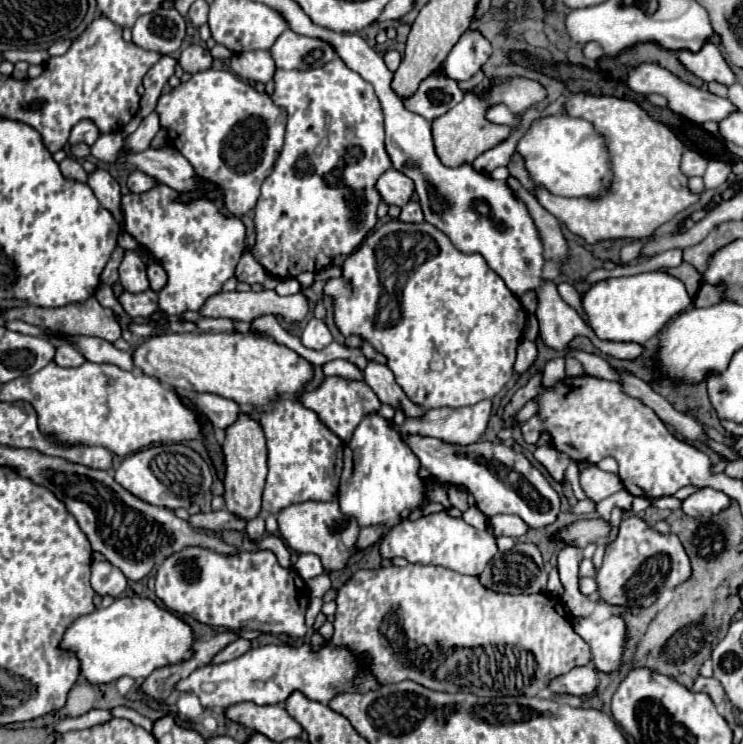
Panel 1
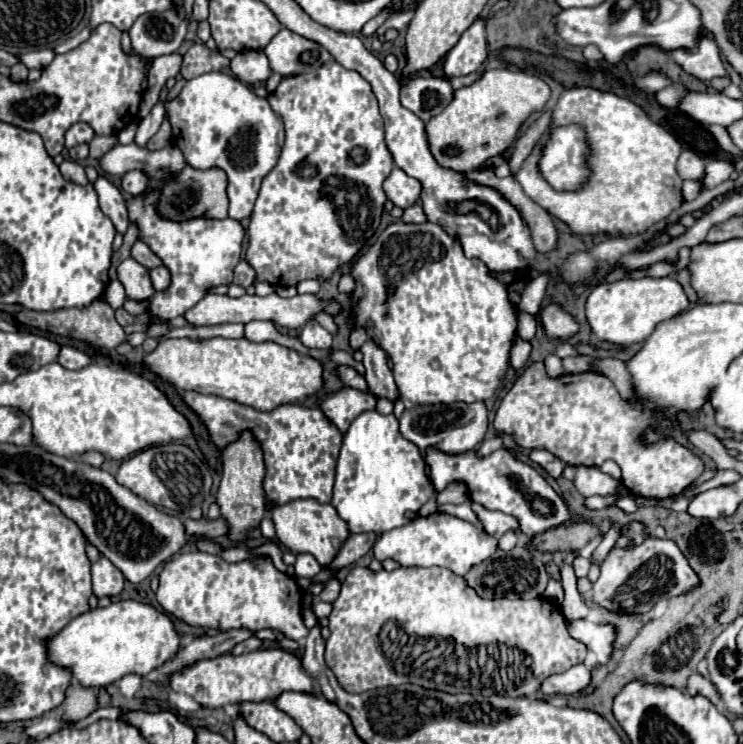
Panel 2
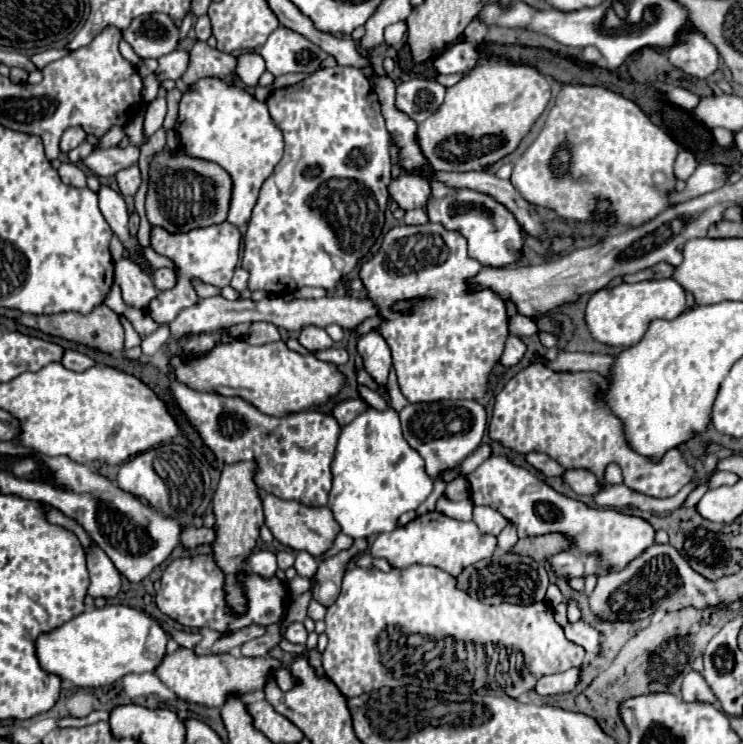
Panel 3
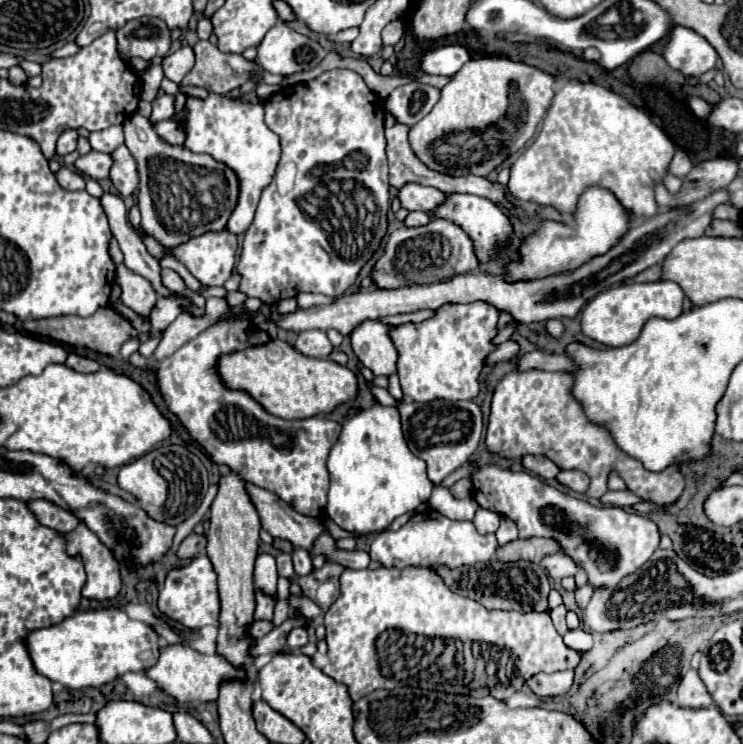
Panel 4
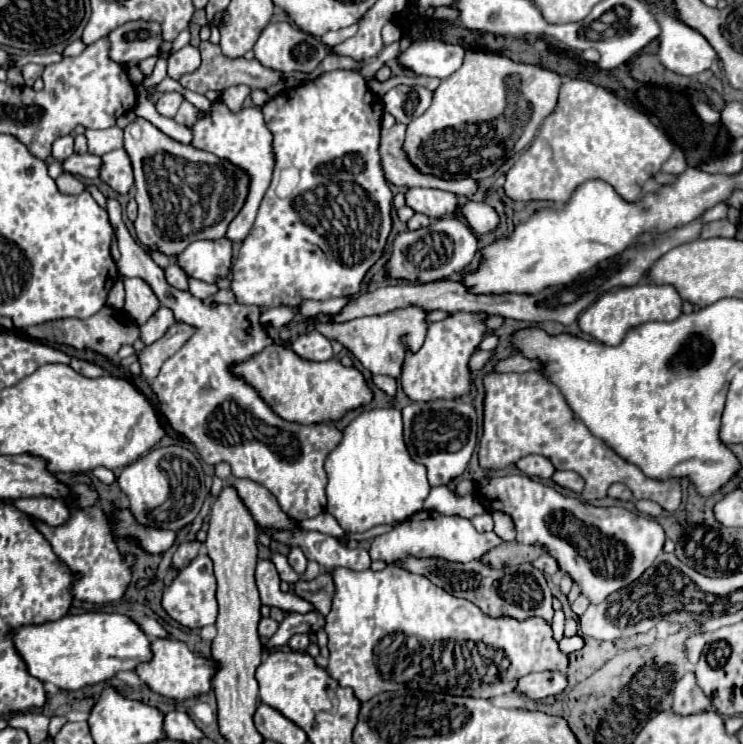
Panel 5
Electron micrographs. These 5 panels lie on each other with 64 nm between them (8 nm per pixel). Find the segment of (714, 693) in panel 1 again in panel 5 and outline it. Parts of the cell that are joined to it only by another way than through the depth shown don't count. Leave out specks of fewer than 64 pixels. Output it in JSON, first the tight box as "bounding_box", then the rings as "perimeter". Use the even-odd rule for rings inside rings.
{"bounding_box":[672,672,712,716],"perimeter":[[[688,672],[674,688],[672,710],[686,716],[686,714],[696,714],[696,712],[710,710],[710,708],[712,708],[712,702],[708,702],[708,696],[696,684],[694,672]]]}

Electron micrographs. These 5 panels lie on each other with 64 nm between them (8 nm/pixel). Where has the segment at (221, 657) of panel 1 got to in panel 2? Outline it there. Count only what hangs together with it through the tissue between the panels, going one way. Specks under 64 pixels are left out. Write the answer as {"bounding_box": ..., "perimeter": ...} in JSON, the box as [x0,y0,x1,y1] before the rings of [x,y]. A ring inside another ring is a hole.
{"bounding_box":[230,638,262,656],"perimeter":[[[248,638],[248,640],[240,642],[240,646],[234,646],[234,648],[230,650],[230,654],[238,656],[238,654],[244,654],[244,652],[254,652],[254,650],[260,648],[260,644],[262,644],[262,640],[258,640],[258,638]]]}

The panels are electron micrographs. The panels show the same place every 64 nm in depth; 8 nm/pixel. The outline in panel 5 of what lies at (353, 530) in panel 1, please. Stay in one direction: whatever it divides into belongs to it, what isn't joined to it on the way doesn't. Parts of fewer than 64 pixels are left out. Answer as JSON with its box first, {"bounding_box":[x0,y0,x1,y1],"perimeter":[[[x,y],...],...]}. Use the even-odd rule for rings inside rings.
{"bounding_box":[232,480,300,530],"perimeter":[[[232,480],[232,486],[236,486],[238,496],[244,500],[258,526],[272,526],[272,530],[300,530],[300,524],[280,510],[280,504],[264,486],[252,480]]]}

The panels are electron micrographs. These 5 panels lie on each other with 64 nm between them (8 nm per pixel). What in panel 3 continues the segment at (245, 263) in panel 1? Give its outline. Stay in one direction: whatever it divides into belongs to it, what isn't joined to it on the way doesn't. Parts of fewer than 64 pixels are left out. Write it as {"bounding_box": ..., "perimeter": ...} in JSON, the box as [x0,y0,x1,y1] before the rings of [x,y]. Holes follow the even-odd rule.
{"bounding_box":[230,266,248,292],"perimeter":[[[238,266],[238,268],[234,270],[234,278],[232,278],[230,286],[232,286],[234,290],[238,290],[238,292],[244,292],[244,290],[248,288],[248,272],[246,272],[242,266]]]}

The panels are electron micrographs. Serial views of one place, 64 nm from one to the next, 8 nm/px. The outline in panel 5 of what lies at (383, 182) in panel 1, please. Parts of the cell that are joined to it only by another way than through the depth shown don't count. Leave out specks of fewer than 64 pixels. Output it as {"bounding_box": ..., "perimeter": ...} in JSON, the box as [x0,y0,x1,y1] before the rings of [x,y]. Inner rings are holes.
{"bounding_box":[406,188,456,218],"perimeter":[[[408,188],[406,206],[410,206],[414,212],[422,212],[430,218],[438,218],[442,214],[454,212],[456,196],[434,188]]]}

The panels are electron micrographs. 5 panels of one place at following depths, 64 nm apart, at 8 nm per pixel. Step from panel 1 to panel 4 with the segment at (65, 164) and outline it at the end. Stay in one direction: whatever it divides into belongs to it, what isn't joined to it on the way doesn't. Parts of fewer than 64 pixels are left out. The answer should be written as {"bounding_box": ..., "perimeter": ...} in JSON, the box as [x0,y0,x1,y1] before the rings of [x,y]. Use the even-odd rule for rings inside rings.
{"bounding_box":[56,166,86,190],"perimeter":[[[62,166],[62,168],[58,170],[56,178],[58,178],[60,186],[66,188],[66,190],[82,190],[82,188],[86,186],[82,174],[76,172],[76,170],[72,170],[72,168],[68,168],[68,166]]]}

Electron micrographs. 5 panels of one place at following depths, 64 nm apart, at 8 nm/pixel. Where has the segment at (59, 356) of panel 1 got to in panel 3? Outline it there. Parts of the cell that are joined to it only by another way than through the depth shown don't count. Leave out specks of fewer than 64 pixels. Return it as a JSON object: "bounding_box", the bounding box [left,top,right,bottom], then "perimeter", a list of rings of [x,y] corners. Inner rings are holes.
{"bounding_box":[62,350,94,372],"perimeter":[[[66,350],[62,356],[62,366],[66,366],[68,370],[74,370],[74,372],[82,372],[82,370],[94,366],[94,360],[76,350]]]}

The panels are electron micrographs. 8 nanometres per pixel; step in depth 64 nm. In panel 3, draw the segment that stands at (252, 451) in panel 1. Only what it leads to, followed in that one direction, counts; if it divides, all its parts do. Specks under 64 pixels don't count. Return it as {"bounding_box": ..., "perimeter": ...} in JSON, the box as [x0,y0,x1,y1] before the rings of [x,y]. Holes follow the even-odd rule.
{"bounding_box":[212,460,264,612],"perimeter":[[[242,460],[234,464],[224,464],[222,468],[222,478],[218,482],[214,500],[212,500],[212,510],[216,514],[216,542],[214,542],[214,560],[218,566],[226,572],[226,592],[228,592],[228,604],[236,612],[244,612],[244,594],[242,586],[236,582],[236,572],[244,568],[244,558],[252,552],[260,526],[264,524],[264,510],[262,510],[262,498],[260,490],[254,482],[258,464],[256,460]]]}

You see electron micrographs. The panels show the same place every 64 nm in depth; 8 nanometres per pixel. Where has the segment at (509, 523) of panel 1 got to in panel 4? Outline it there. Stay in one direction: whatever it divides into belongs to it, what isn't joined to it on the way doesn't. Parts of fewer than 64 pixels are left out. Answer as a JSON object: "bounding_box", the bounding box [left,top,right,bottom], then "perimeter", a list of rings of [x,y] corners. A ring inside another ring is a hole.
{"bounding_box":[474,508,500,534],"perimeter":[[[478,508],[476,510],[476,516],[474,516],[474,526],[480,534],[488,534],[488,532],[496,532],[498,526],[500,526],[500,514],[492,512],[492,510],[484,510],[484,508]]]}

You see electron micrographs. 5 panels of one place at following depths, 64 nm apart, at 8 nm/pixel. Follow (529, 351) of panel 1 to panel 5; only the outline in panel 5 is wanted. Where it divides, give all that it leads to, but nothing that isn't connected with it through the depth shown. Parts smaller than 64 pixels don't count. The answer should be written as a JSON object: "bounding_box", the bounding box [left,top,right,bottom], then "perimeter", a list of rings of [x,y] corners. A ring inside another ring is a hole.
{"bounding_box":[470,350,494,370],"perimeter":[[[480,350],[480,352],[476,352],[476,354],[472,356],[470,368],[472,368],[472,370],[480,370],[484,364],[488,364],[488,362],[492,362],[492,360],[494,360],[494,352],[492,352],[492,350]]]}

